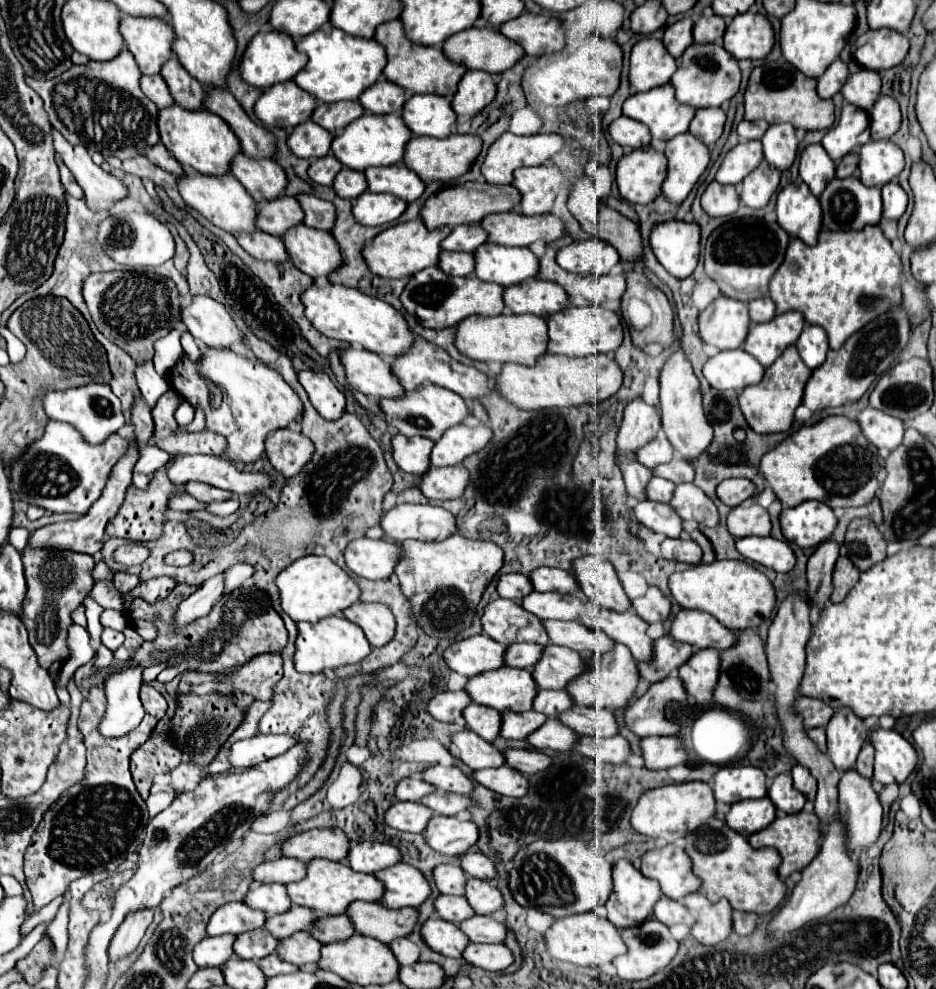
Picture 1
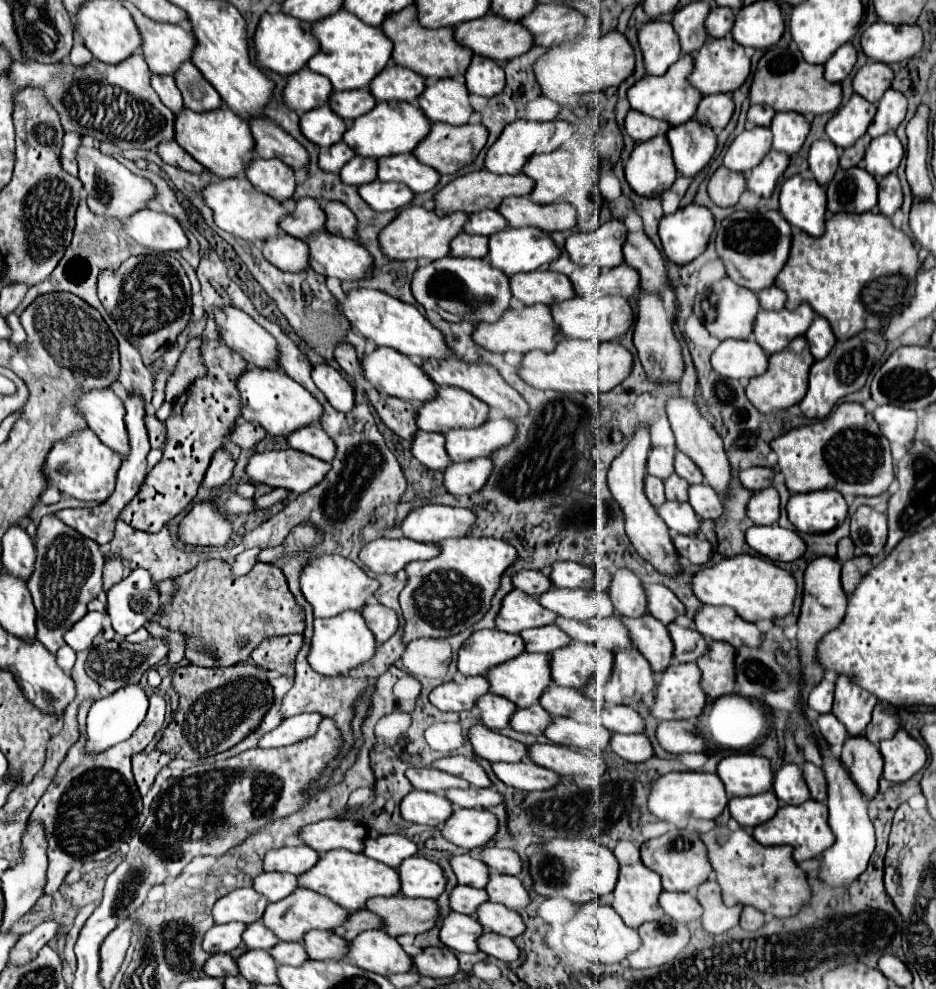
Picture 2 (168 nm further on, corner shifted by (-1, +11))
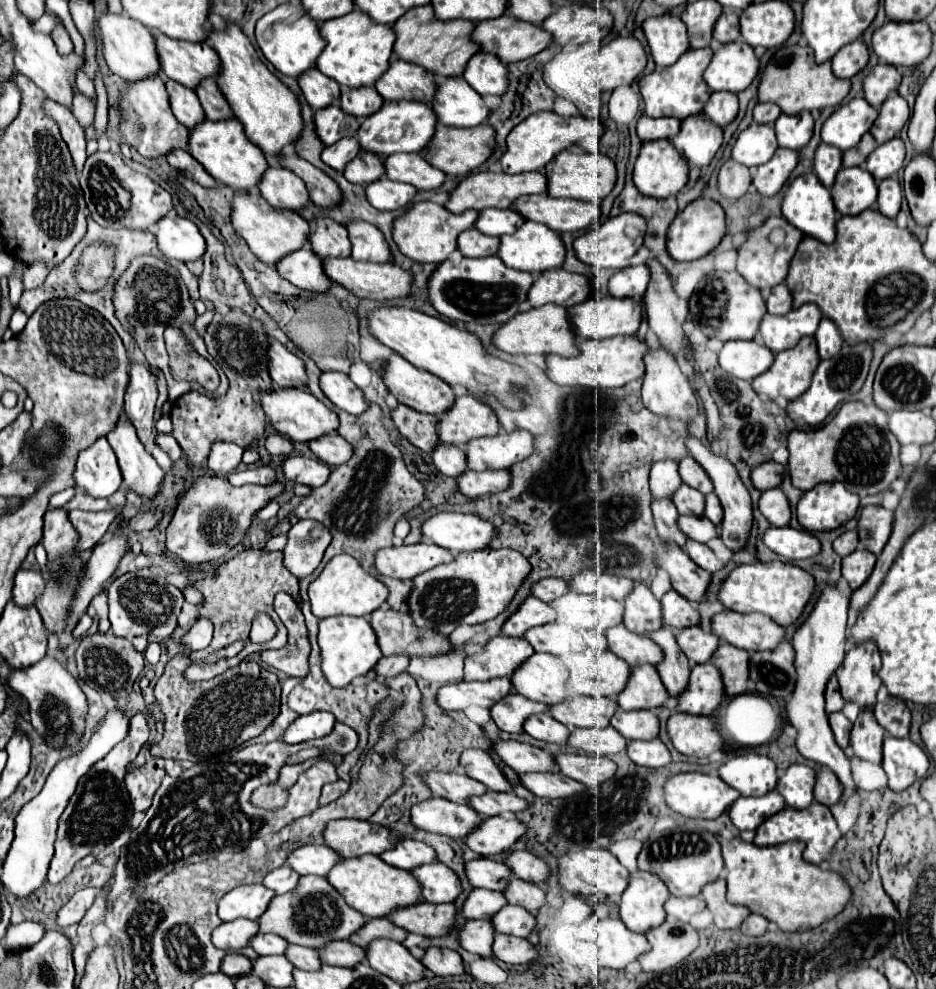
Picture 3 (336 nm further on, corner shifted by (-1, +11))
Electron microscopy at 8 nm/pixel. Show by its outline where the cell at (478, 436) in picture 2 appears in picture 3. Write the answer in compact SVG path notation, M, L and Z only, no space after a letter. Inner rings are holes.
M516 430L492 438L478 438L466 444L470 470L508 470L534 452L534 436Z

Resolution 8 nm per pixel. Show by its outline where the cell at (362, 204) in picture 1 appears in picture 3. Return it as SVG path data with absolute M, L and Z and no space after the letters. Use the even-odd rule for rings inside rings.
M386 176L366 186L366 196L368 196L370 204L374 208L378 208L378 210L404 208L404 206L408 206L412 202L416 192L418 190L412 184L394 182L394 180L388 180Z

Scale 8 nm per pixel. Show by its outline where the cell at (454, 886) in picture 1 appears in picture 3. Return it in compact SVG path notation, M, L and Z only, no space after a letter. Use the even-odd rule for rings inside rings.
M478 858L466 864L466 876L474 888L504 892L510 874L512 870L504 862L494 862L490 858Z

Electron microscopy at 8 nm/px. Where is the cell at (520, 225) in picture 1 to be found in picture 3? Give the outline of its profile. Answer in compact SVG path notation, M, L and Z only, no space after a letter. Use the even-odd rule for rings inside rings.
M548 194L518 198L512 208L526 220L542 222L556 232L576 232L588 228L600 216L598 206L594 204L570 198L552 198Z

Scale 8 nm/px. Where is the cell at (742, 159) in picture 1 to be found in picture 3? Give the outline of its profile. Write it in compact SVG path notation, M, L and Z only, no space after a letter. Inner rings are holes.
M750 124L738 136L732 148L732 158L748 168L756 168L760 164L766 164L776 152L776 148L778 148L778 142L776 142L772 126Z

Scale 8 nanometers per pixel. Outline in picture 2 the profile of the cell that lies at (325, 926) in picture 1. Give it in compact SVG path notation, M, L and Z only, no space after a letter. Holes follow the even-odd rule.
M356 910L352 914L348 914L348 918L344 920L342 926L336 928L336 934L340 934L344 940L354 940L360 932L370 930L370 928L380 928L380 918L368 910Z

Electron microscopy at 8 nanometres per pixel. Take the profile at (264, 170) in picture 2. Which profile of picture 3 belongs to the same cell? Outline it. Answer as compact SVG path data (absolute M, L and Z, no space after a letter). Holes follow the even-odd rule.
M268 168L258 188L262 192L262 198L272 204L272 208L286 208L296 212L310 202L310 194L302 178L286 168Z

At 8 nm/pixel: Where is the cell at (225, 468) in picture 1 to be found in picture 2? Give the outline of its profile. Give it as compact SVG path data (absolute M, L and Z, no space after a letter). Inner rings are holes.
M272 450L272 452L260 452L254 454L248 464L246 464L246 476L250 478L252 484L268 484L272 488L286 488L292 494L302 494L308 488L312 488L314 484L318 484L324 474L330 470L330 464L324 460L318 460L314 456L302 454L298 450Z

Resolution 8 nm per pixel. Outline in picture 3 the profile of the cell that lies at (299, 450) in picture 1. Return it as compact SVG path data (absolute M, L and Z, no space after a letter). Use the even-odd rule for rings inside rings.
M332 432L314 442L308 442L308 446L328 466L340 466L340 464L348 462L354 454L352 446L338 432Z

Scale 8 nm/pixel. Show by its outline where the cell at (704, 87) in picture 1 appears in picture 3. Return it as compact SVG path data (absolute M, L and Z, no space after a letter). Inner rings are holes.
M742 40L722 44L704 72L704 80L712 90L742 92L746 90L760 70L760 60L754 48Z

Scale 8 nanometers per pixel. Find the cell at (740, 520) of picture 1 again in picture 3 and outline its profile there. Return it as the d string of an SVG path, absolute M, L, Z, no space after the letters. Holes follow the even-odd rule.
M772 488L762 492L758 508L770 520L772 526L786 526L790 522L790 516L792 516L790 502L784 496L782 488Z

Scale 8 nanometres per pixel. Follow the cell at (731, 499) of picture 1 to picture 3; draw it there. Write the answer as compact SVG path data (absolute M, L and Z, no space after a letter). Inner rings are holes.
M764 462L760 466L756 466L756 470L752 470L752 484L764 492L770 488L776 488L782 484L784 478L784 466L778 462Z

